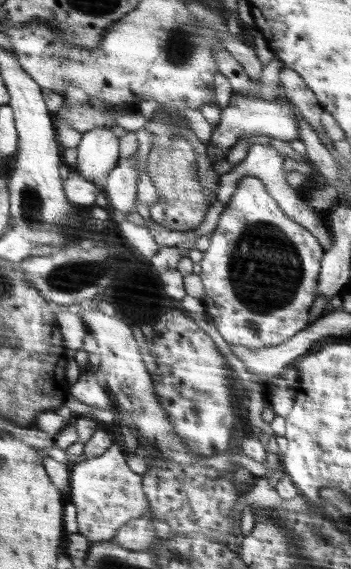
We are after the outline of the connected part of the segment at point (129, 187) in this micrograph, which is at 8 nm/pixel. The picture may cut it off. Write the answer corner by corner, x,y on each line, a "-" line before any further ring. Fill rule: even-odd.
145,125
135,133
139,145
136,157
121,158
101,186
108,195
108,203
112,203
110,210
116,212
118,219
136,210
134,201
138,191
138,174
146,172
148,165
148,154
151,149
148,128

